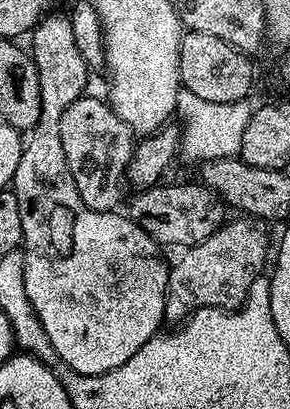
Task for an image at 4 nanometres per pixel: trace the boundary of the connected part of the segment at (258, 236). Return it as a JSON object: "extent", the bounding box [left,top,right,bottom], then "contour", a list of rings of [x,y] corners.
{"extent":[165,216,270,324],"contour":[[[237,216],[237,219],[226,221],[214,234],[207,236],[199,244],[188,247],[185,254],[176,263],[172,263],[169,272],[169,287],[165,290],[165,318],[173,324],[184,323],[194,310],[202,310],[205,306],[213,306],[217,310],[236,310],[245,303],[251,284],[262,277],[265,261],[270,261],[269,234],[265,231],[266,223],[248,216]]]}

